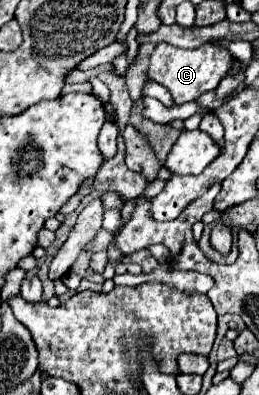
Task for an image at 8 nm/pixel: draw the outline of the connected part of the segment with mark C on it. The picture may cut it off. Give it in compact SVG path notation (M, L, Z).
M158 43L150 57L150 69L148 69L148 79L164 85L172 99L174 105L182 105L188 101L196 101L202 93L208 93L218 87L222 77L232 65L232 55L220 47L220 45L200 45L198 49L178 49L166 43Z

